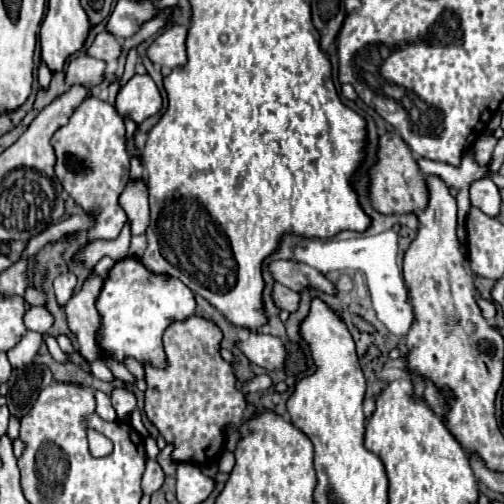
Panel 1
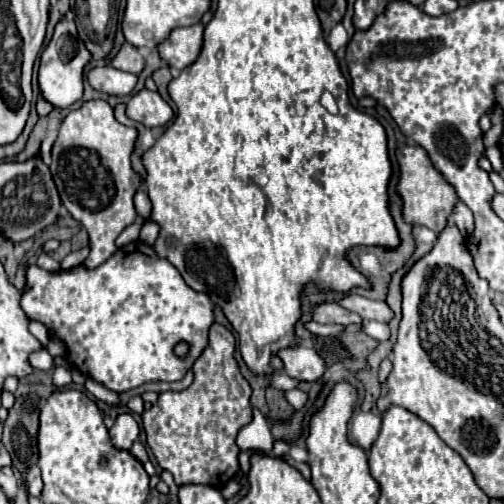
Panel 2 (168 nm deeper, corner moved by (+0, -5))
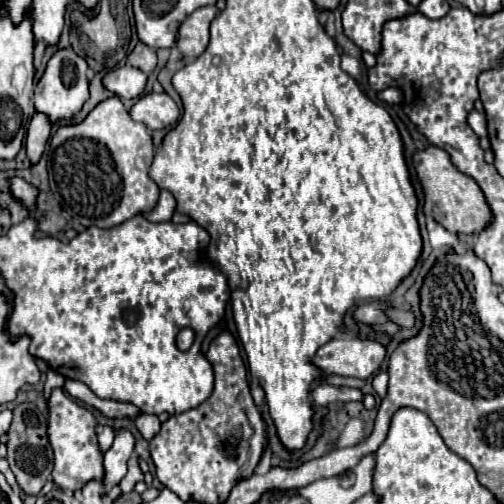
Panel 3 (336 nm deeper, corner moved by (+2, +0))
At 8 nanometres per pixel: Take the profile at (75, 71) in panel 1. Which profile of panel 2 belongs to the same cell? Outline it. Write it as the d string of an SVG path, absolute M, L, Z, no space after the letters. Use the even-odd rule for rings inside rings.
M111 65L95 67L89 71L89 85L97 91L105 91L107 95L125 97L129 95L137 85L137 75L119 71Z

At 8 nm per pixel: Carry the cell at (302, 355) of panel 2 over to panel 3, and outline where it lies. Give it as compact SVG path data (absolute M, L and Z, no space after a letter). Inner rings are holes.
M333 338L323 344L315 356L313 364L325 374L371 378L385 358L385 346L375 340L359 338Z

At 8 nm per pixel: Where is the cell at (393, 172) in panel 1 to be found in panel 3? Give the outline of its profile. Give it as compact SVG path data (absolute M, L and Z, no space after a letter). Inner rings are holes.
M427 146L425 150L417 150L413 154L413 166L417 172L417 178L423 186L423 214L431 216L437 224L441 224L449 232L465 232L475 234L483 230L491 218L491 210L485 202L485 196L481 188L465 174L461 174L449 160L449 154L437 146Z

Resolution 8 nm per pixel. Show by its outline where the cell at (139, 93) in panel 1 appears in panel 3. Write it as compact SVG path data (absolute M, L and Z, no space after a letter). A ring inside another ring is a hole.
M151 92L147 96L141 96L133 104L133 108L129 110L129 116L137 122L143 122L151 130L161 130L177 124L179 108L165 92L163 94Z

